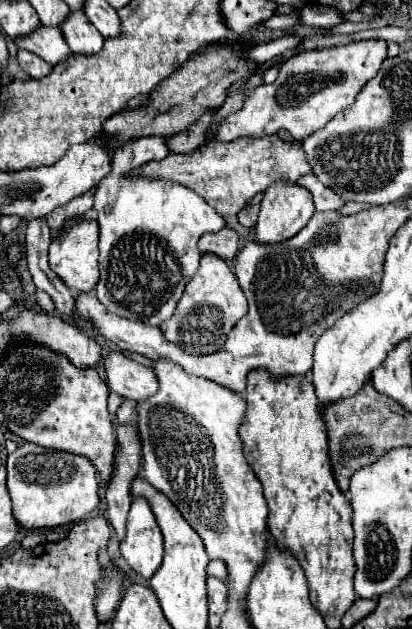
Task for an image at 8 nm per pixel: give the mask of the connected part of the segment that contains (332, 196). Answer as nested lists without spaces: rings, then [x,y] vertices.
[[[309,173],[307,177],[301,177],[297,181],[299,185],[307,187],[313,195],[313,201],[315,201],[315,209],[317,211],[329,211],[329,209],[341,209],[345,205],[345,199],[341,199],[333,189],[325,187],[313,173]]]

